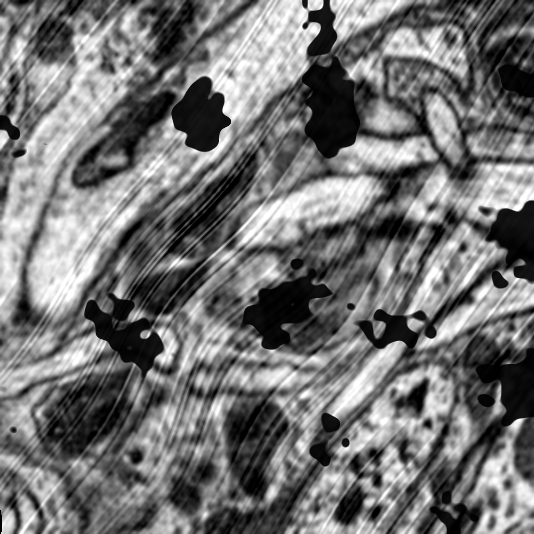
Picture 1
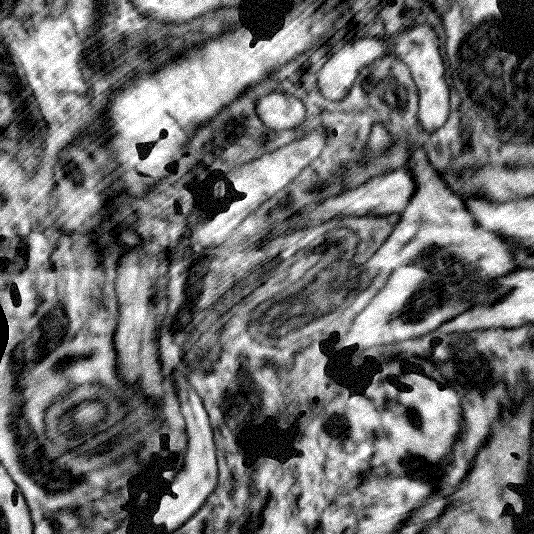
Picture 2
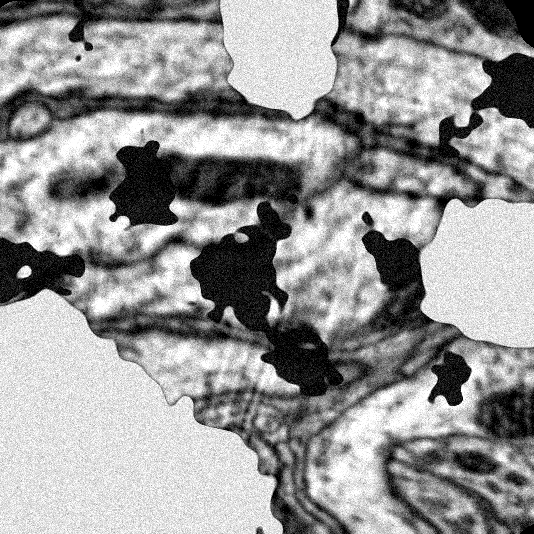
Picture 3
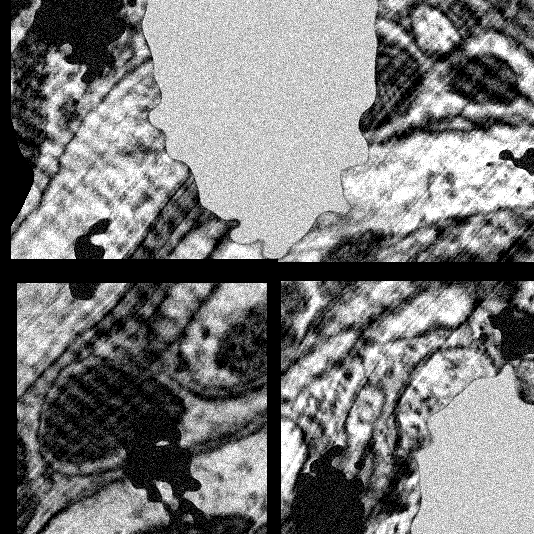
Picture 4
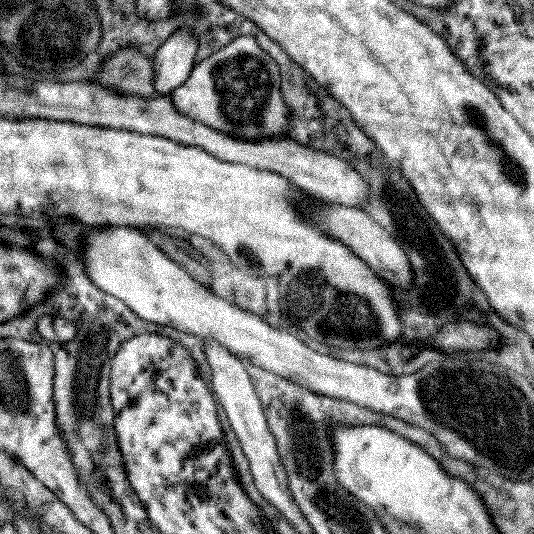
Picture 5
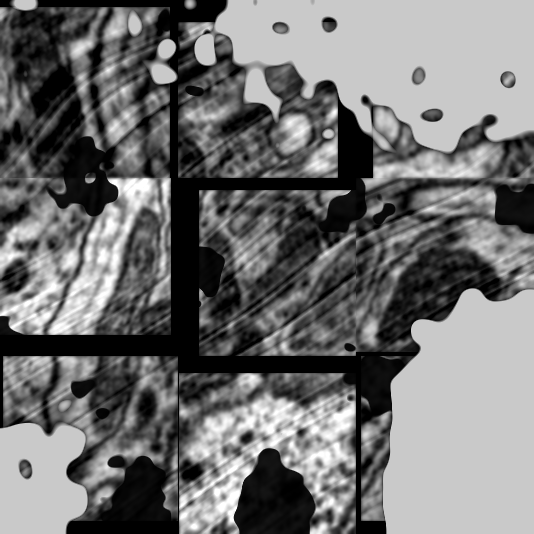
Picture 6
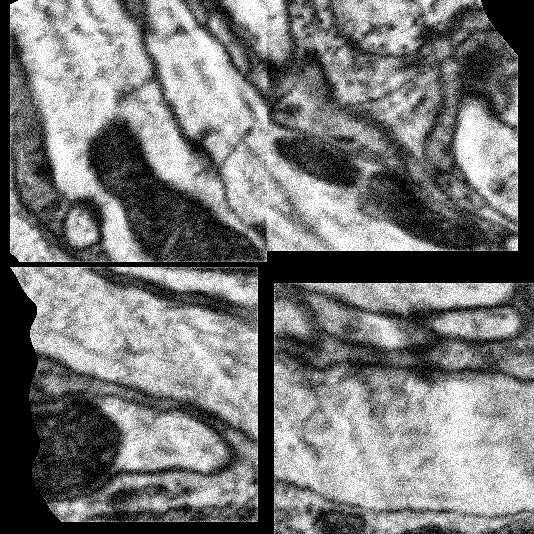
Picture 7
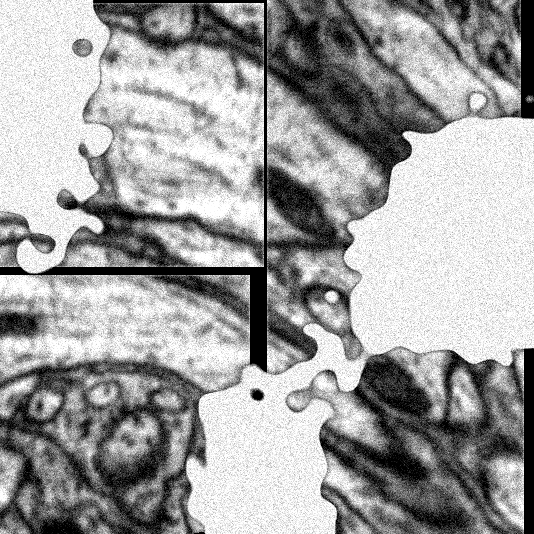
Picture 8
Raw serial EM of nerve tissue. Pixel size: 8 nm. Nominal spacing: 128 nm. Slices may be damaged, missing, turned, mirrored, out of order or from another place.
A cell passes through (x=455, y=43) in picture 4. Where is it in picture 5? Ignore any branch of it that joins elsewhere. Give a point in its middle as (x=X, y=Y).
(x=173, y=61)

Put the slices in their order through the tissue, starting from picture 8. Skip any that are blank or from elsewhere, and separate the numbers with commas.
8, 3, 7, 4, 5, 1, 2, 6

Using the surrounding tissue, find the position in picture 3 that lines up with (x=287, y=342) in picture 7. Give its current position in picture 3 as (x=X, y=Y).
(x=298, y=133)

